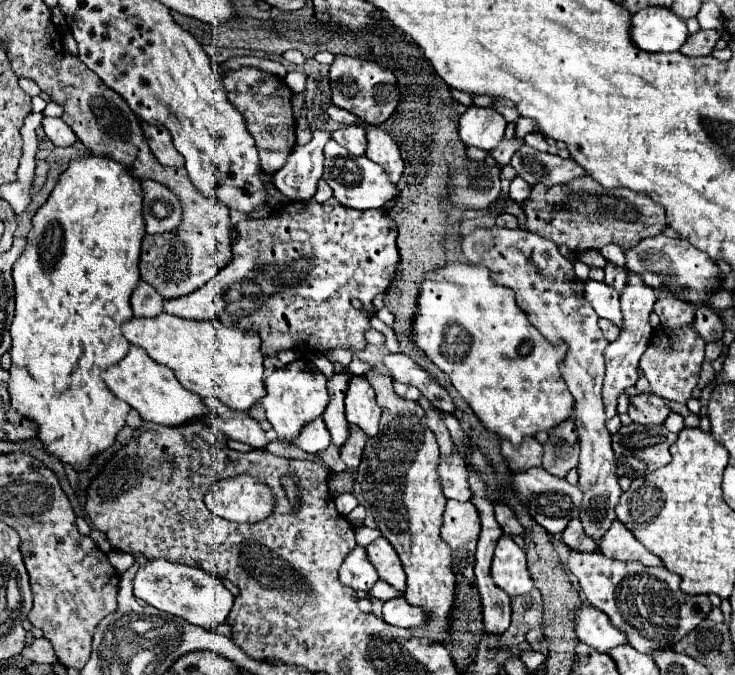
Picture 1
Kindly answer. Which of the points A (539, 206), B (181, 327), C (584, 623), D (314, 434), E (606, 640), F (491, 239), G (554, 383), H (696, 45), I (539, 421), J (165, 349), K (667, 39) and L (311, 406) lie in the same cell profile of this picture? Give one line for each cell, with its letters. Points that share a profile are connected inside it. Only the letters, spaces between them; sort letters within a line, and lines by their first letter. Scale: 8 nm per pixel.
A
B J
C E
D
F
G I
H
K
L

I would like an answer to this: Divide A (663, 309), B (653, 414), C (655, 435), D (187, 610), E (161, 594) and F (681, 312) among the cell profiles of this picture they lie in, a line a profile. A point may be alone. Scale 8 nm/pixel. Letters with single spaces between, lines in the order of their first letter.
A F
B
C
D E

